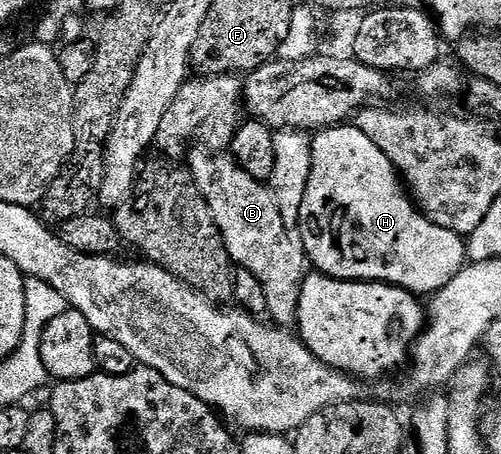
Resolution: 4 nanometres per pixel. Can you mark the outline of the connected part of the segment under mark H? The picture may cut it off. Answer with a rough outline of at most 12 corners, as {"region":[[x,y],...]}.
{"region":[[352,123],[312,137],[298,220],[343,281],[437,293],[465,238]]}

